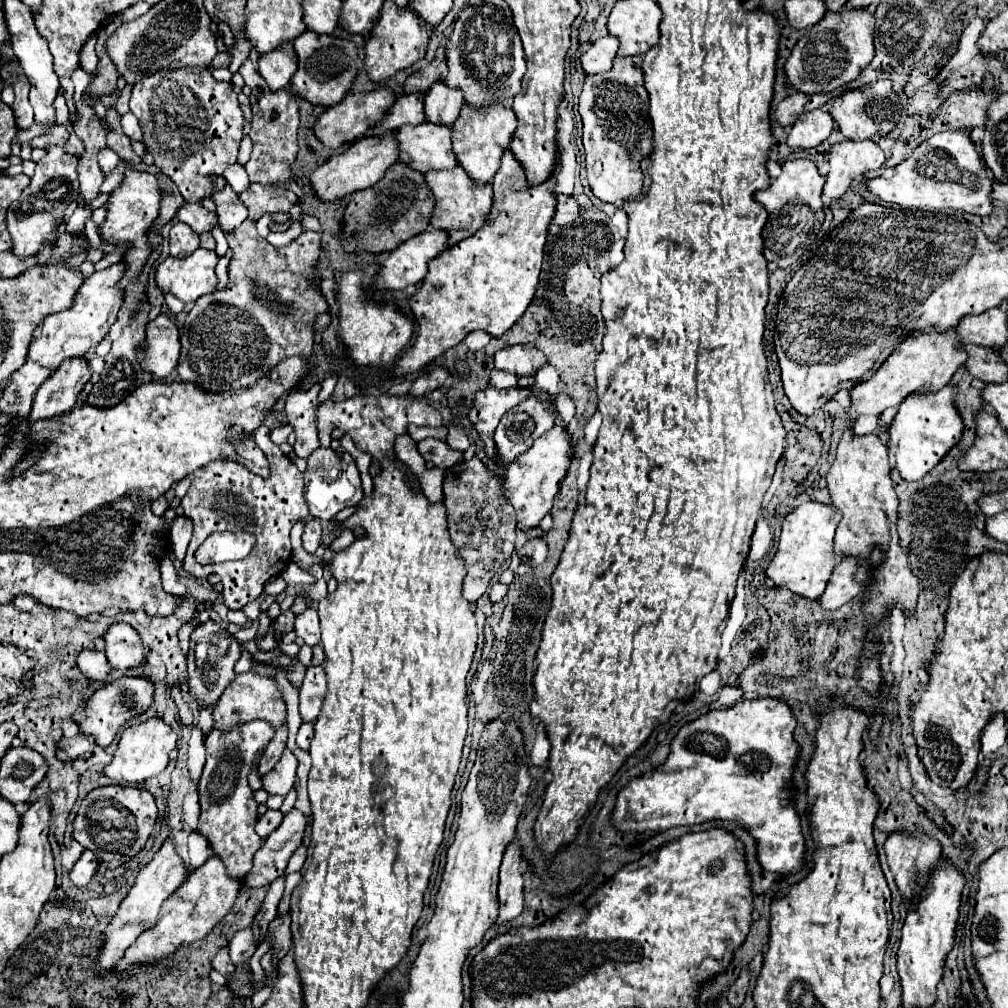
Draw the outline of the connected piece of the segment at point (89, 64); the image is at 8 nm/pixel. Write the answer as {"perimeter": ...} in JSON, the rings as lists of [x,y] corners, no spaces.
{"perimeter":[[[96,32],[86,40],[86,44],[84,44],[84,48],[82,48],[82,52],[80,52],[80,62],[82,62],[82,70],[86,70],[86,72],[92,72],[92,70],[96,70],[96,66],[98,66],[98,56],[96,56],[96,50],[94,50],[94,46],[96,46]]]}

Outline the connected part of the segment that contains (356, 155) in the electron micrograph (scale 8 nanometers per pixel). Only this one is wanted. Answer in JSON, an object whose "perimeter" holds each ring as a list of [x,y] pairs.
{"perimeter":[[[384,132],[382,136],[364,136],[356,142],[352,142],[350,148],[344,150],[342,154],[332,156],[328,162],[318,166],[312,172],[310,182],[312,182],[312,188],[316,190],[316,194],[322,200],[332,202],[332,200],[338,200],[338,198],[344,198],[344,196],[356,192],[356,190],[370,188],[374,182],[378,182],[384,176],[384,172],[394,162],[398,162],[396,132]]]}

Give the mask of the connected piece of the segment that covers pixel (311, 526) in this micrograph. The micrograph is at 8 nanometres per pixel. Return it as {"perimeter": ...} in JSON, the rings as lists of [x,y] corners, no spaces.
{"perimeter":[[[312,518],[308,520],[306,528],[304,528],[304,534],[302,534],[302,544],[304,544],[304,550],[314,554],[318,548],[320,548],[320,538],[322,538],[322,524],[318,518]]]}

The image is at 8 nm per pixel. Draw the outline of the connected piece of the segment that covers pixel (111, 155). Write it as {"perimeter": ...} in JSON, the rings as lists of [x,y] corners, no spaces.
{"perimeter":[[[106,148],[106,150],[100,152],[98,162],[100,162],[100,168],[102,168],[102,172],[104,172],[104,178],[108,178],[108,176],[112,174],[112,170],[116,168],[116,164],[120,162],[120,156],[118,156],[114,150]]]}

